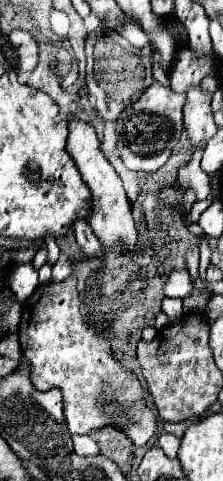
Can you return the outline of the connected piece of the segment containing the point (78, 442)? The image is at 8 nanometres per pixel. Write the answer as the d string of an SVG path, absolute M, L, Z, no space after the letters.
M74 435L72 441L74 441L74 451L78 455L98 455L100 453L98 443L90 435Z

